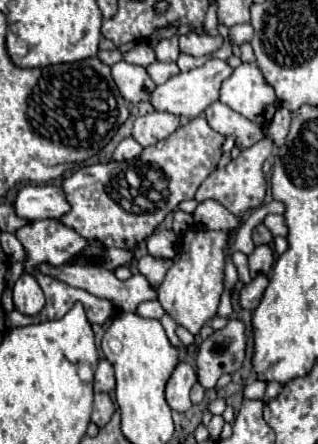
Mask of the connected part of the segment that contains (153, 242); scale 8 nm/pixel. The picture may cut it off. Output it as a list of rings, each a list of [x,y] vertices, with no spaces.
[[[155,231],[147,239],[147,249],[157,259],[175,259],[177,257],[177,235],[173,231]]]

